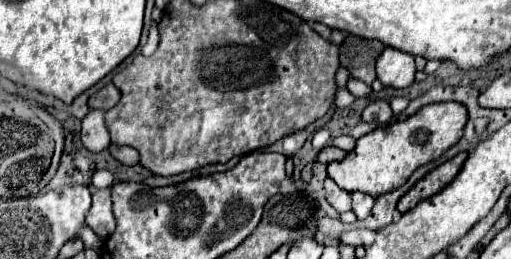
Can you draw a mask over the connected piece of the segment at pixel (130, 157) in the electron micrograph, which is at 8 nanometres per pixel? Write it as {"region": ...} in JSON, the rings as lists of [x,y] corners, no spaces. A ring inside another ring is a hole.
{"region":[[[109,145],[109,151],[123,165],[139,165],[139,153],[135,153],[135,149],[131,149],[131,147],[115,147],[115,145]]]}

